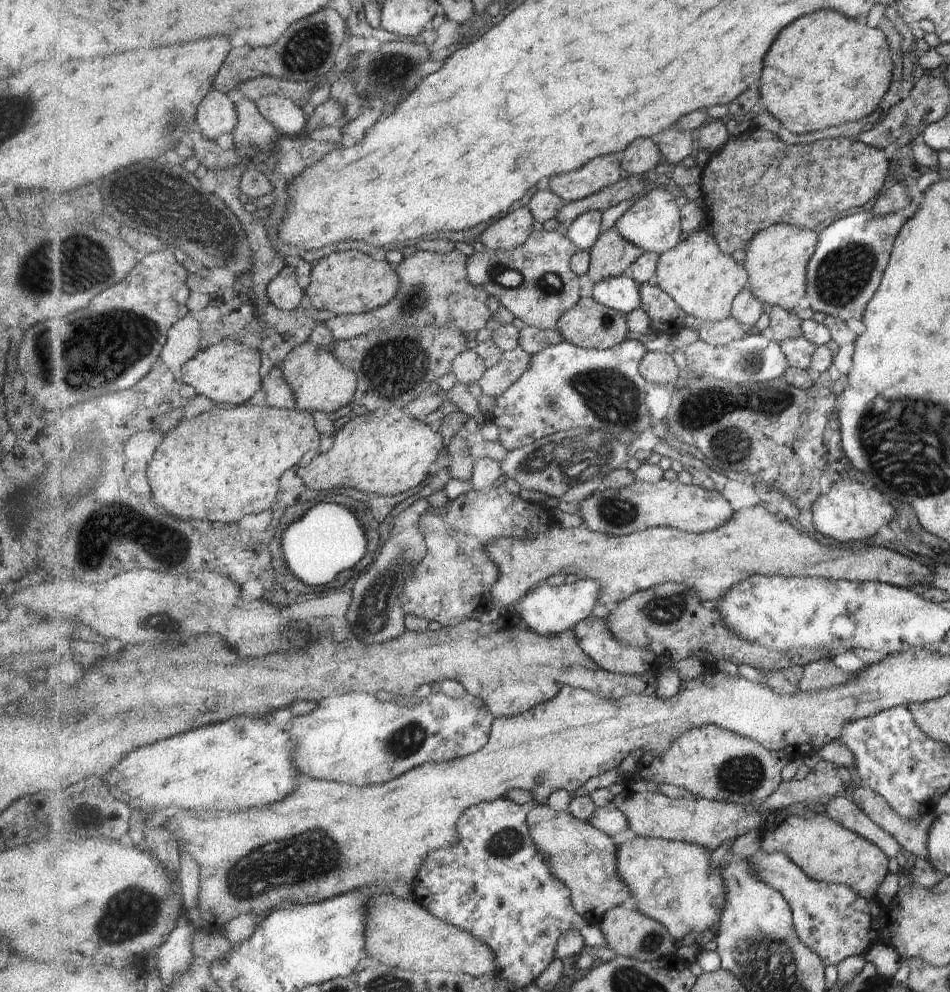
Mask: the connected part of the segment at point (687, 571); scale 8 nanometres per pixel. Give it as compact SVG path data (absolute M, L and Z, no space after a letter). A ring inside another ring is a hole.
M761 502L757 506L745 508L745 510L739 509L738 511L734 512L734 516L731 517L725 525L721 525L718 529L713 529L712 531L707 531L699 534L682 531L681 529L675 527L651 527L638 533L631 533L629 536L607 536L607 534L597 534L597 532L591 532L591 529L587 527L561 528L559 526L553 525L549 528L548 531L541 531L539 534L536 534L536 537L525 537L524 539L521 537L498 538L497 540L493 540L493 542L491 542L491 544L489 544L489 546L486 548L486 552L496 563L500 572L498 581L491 589L491 604L495 604L495 606L499 606L499 608L503 606L504 610L508 606L513 606L515 602L520 602L523 600L523 596L527 596L527 594L530 592L529 590L531 590L535 584L539 584L539 582L545 580L545 578L549 578L549 576L555 576L555 574L562 573L565 575L572 573L579 579L595 579L598 581L603 586L603 588L602 596L597 605L609 604L609 602L619 603L620 601L629 598L637 591L649 590L654 586L665 584L665 582L681 582L681 584L687 585L696 591L699 590L698 596L701 598L702 602L704 604L710 604L714 600L725 597L725 592L727 592L731 586L735 586L737 582L741 582L741 580L745 580L745 578L749 578L749 576L753 576L753 574L767 574L767 576L819 576L819 578L829 578L829 580L855 580L855 582L879 581L882 583L891 583L892 585L903 588L909 588L910 582L918 583L925 577L933 575L932 572L929 572L929 566L919 562L918 559L908 559L906 556L893 552L892 550L886 549L885 547L868 547L863 546L863 544L861 546L847 546L845 544L844 546L843 544L841 548L837 550L837 548L831 548L831 546L825 546L825 544L822 545L821 542L814 540L812 536L801 536L801 532L799 532L797 528L793 528L790 522L779 522L779 520L776 519L776 516L774 514L771 514L771 511L768 508L765 508L763 504L764 503Z

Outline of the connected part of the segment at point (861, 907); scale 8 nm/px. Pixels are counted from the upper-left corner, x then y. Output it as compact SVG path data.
M761 851L752 861L758 877L787 899L794 914L799 938L826 963L839 964L843 958L863 955L875 940L874 910L876 904L855 894L849 887L815 881L797 866L787 853L767 855Z

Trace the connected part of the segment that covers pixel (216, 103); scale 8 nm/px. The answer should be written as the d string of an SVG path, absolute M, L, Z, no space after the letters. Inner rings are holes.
M212 89L202 104L199 105L196 122L200 127L199 134L212 141L217 140L223 134L233 134L238 125L236 103L233 102L228 93Z

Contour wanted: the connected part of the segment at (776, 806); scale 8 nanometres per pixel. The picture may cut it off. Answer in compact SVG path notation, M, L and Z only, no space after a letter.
M815 760L811 761L811 772L807 774L802 780L788 781L781 780L781 786L765 800L755 806L755 810L759 814L767 813L773 814L777 810L781 810L787 806L793 805L794 803L811 803L812 805L821 805L826 800L833 798L839 794L846 793L847 789L843 783L843 780L839 778L838 766L834 762L829 762L828 760Z

